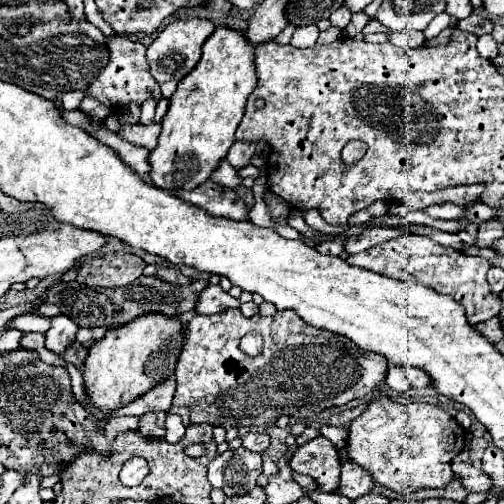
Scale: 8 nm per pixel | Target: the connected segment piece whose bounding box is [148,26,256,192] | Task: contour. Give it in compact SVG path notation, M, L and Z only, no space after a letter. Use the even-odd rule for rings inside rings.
M216 28L210 42L204 44L202 58L198 66L178 82L178 88L170 100L168 112L162 118L162 132L158 138L158 146L150 152L148 164L152 174L152 184L162 190L194 190L204 184L212 172L218 168L220 160L226 158L230 146L236 142L236 128L244 116L246 100L256 88L256 72L252 66L254 50L248 46L244 34L230 28Z

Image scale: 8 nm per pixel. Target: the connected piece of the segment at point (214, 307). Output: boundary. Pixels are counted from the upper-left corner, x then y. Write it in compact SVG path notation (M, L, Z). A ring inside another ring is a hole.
M208 286L208 290L204 290L204 294L200 296L200 306L196 306L196 312L220 314L220 310L224 312L230 308L240 308L240 302L224 292L220 286Z

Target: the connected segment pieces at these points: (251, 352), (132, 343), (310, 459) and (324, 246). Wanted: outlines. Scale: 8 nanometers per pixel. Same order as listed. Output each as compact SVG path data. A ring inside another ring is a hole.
M256 332L246 334L240 340L240 350L246 352L248 356L258 356L262 350L263 339L262 336Z
M148 314L148 318L136 318L132 326L120 326L108 330L102 340L94 342L84 362L84 392L86 410L100 410L108 418L108 410L118 410L148 390L164 382L174 374L182 344L184 322L180 318L160 318L160 314Z
M316 436L314 440L300 446L296 450L296 454L292 456L292 460L290 460L290 468L294 472L308 474L308 476L316 478L316 482L320 484L318 490L322 490L322 492L334 492L338 488L338 482L340 482L340 458L338 458L338 452L332 446L332 442L328 438L324 438L324 436Z
M336 238L332 242L322 242L316 246L316 250L320 250L320 254L330 254L330 256L338 256L342 252L342 244L344 240L342 238Z

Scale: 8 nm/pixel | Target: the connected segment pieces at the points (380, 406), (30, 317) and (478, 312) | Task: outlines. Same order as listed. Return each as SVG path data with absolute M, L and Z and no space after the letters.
M374 398L370 404L368 404L368 408L350 424L350 430L348 430L348 458L352 458L352 462L356 462L360 468L364 468L364 470L368 470L370 472L370 476L372 476L372 480L374 480L374 484L382 484L382 486L386 486L386 488L390 488L390 490L394 490L394 492L398 492L398 494L414 494L414 492L418 492L418 490L422 490L422 488L446 488L448 484L450 484L450 480L454 478L454 472L452 472L452 466L450 466L450 462L452 462L452 458L456 456L456 454L460 454L462 450L464 450L464 446L466 446L466 432L464 432L464 428L444 410L444 408L438 408L438 406L432 406L432 404L396 404L396 402L392 402L392 400L386 400L386 402L380 402L378 398Z
M22 314L12 318L10 322L14 322L14 326L22 332L42 332L50 328L50 318L44 318L40 314Z
M408 232L394 240L376 244L360 254L352 254L352 256L348 256L346 262L352 266L372 270L382 276L420 282L438 294L452 296L456 302L460 302L464 306L466 318L472 326L486 322L500 312L500 296L490 292L490 286L486 280L486 272L490 270L488 260L478 258L478 256L466 256L460 250L436 244L428 236L418 236L418 234Z

